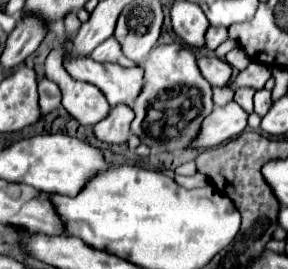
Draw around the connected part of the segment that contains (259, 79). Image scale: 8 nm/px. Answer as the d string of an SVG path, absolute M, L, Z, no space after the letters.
M252 62L246 70L242 70L230 84L230 90L238 90L238 88L254 88L260 90L264 88L266 80L272 76L272 68L270 66L260 66L260 62Z

